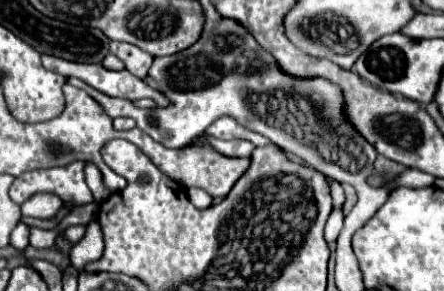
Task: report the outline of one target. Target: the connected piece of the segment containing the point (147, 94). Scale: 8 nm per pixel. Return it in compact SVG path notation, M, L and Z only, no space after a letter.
M42 54L42 64L46 70L54 70L66 78L76 76L80 80L84 80L86 84L90 84L92 88L108 94L108 96L116 96L116 98L126 98L126 100L140 100L140 98L152 98L158 102L158 106L170 106L170 100L152 90L150 86L144 84L144 80L136 78L134 74L130 74L128 70L120 70L120 72L112 72L106 70L102 64L78 64L78 62L66 62L62 58L54 58L48 54Z

